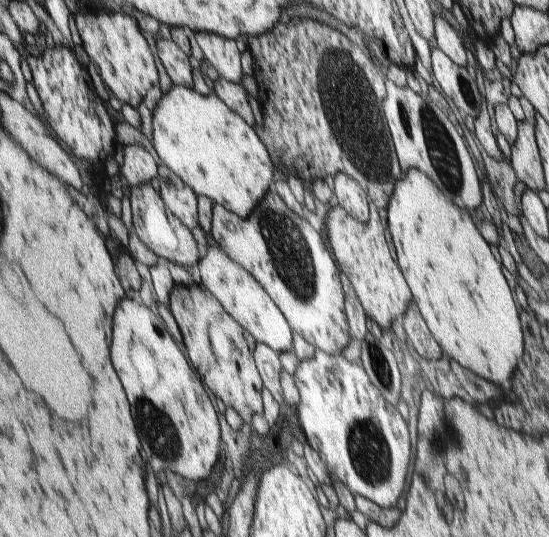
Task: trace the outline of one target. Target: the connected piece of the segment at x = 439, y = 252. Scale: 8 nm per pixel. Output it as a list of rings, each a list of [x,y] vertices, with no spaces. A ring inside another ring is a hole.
[[[410,169],[404,178],[397,180],[387,214],[401,271],[407,276],[413,301],[439,347],[450,359],[480,378],[501,388],[511,388],[511,372],[515,372],[517,362],[524,358],[527,332],[521,322],[521,306],[513,294],[517,287],[514,278],[505,268],[505,258],[479,233],[477,218],[457,207],[423,171],[416,169]]]

